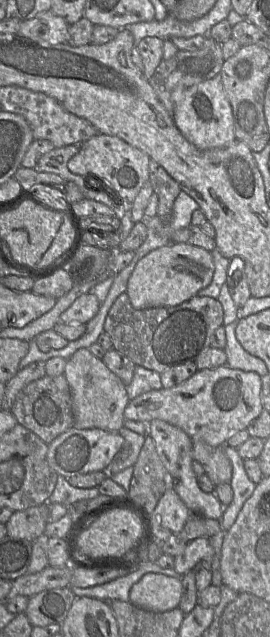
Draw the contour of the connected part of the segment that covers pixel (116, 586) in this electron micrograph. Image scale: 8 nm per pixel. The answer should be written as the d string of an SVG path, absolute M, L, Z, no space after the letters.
M145 563L138 569L126 573L124 576L108 583L87 588L71 587L71 590L76 597L87 596L106 602L111 602L113 600L130 602L129 594L132 586L146 573L150 572L162 573L171 577L180 578L181 580L183 579L183 576L178 574L174 569L161 568L156 563Z

